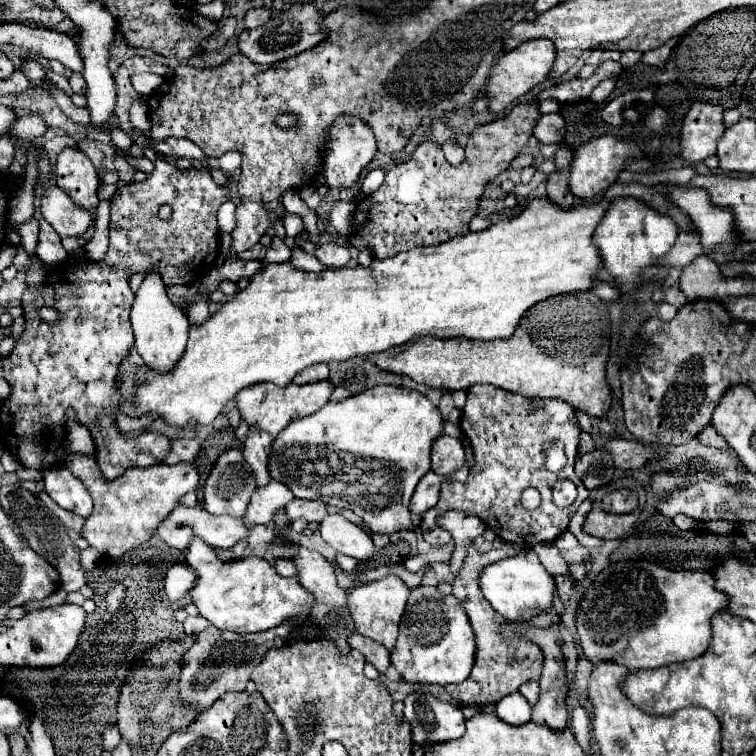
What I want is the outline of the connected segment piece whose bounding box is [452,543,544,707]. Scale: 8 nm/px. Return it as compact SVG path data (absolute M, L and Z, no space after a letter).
M506 543L498 549L490 549L488 553L478 553L476 547L472 545L472 547L468 547L464 565L452 583L452 595L456 595L456 599L460 599L460 603L464 605L464 609L470 617L470 623L476 633L476 647L478 647L476 663L474 663L470 677L466 681L462 681L460 685L456 685L462 707L466 707L466 705L482 707L488 703L496 703L502 697L506 697L508 693L518 691L518 687L524 685L526 681L540 679L542 663L544 663L544 655L542 655L540 647L534 645L526 635L506 637L504 625L508 625L508 619L500 619L500 615L496 615L496 611L492 611L492 605L484 599L484 595L478 587L478 575L484 567L488 567L490 563L500 561L504 557L518 555L518 553L520 553L520 547L512 547L512 543Z

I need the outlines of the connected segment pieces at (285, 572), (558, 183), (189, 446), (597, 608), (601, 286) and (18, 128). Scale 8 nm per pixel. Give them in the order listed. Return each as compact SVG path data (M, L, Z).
M280 559L274 563L276 571L282 575L282 577L296 577L296 563L288 561L288 559Z
M556 169L548 177L548 199L558 203L560 207L570 207L574 203L574 195L568 187L568 169Z
M198 437L194 439L174 439L172 441L172 451L166 455L164 463L172 465L172 463L180 463L180 461L188 461L192 463L200 451L202 441Z
M618 561L602 569L592 587L586 589L578 615L576 629L584 657L594 665L610 661L634 669L656 669L670 663L680 663L700 657L712 637L712 615L724 609L728 597L714 589L714 579L708 571L670 571L650 561Z
M598 281L598 283L592 287L592 293L598 295L604 303L608 303L608 301L618 301L618 299L622 297L616 287L612 287L612 285L604 283L604 281Z
M22 115L12 127L12 137L14 141L26 141L28 145L32 145L46 133L46 129L48 127L40 115Z

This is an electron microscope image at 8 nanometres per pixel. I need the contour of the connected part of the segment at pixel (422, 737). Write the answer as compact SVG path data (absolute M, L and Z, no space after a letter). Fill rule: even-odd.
M410 693L404 699L404 717L412 725L416 745L444 743L464 735L462 709L430 693Z

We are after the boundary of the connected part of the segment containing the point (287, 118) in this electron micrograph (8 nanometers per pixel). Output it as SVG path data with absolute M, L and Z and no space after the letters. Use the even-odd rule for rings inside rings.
M280 113L276 117L276 125L280 125L280 129L288 129L288 127L298 127L300 119L294 113Z

